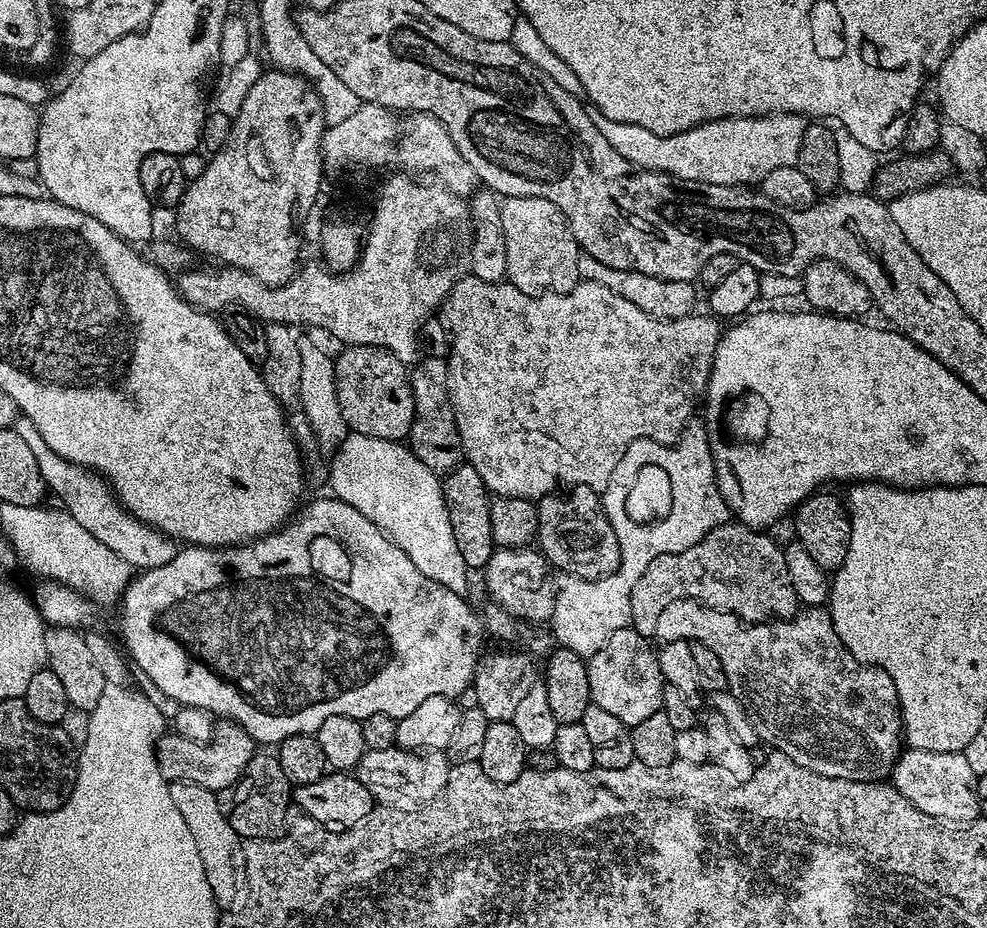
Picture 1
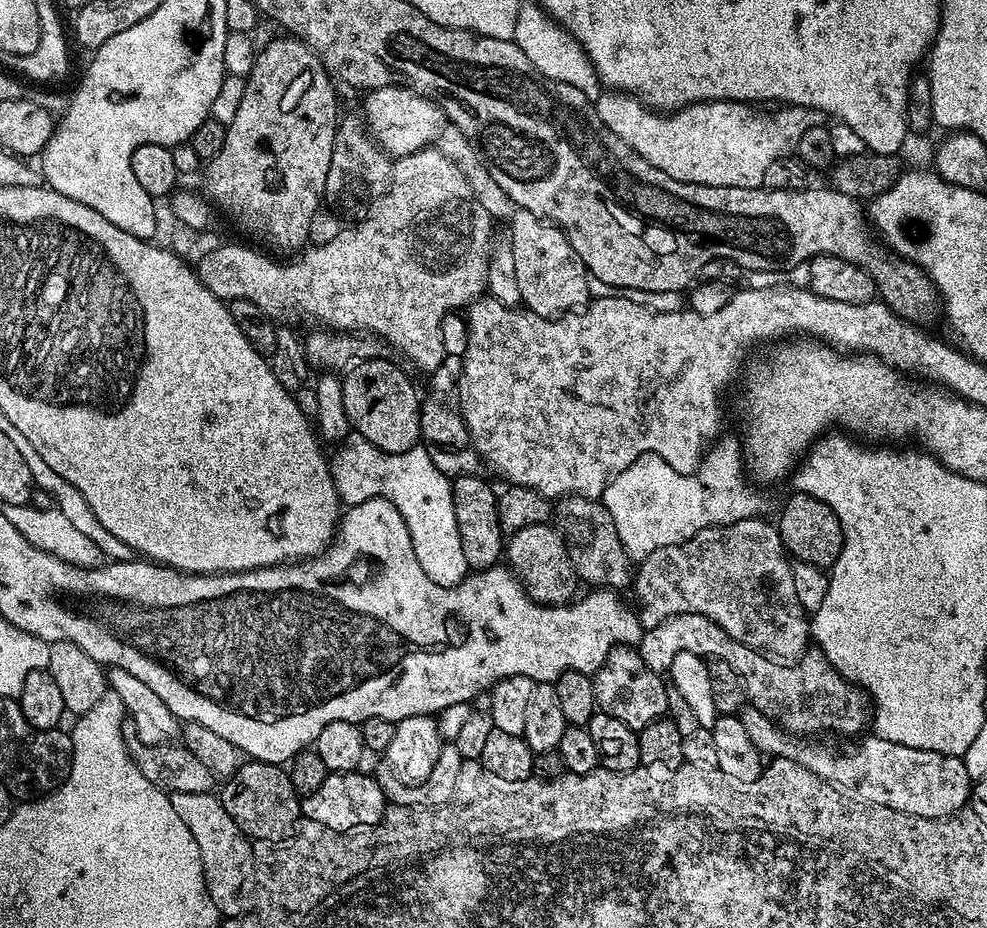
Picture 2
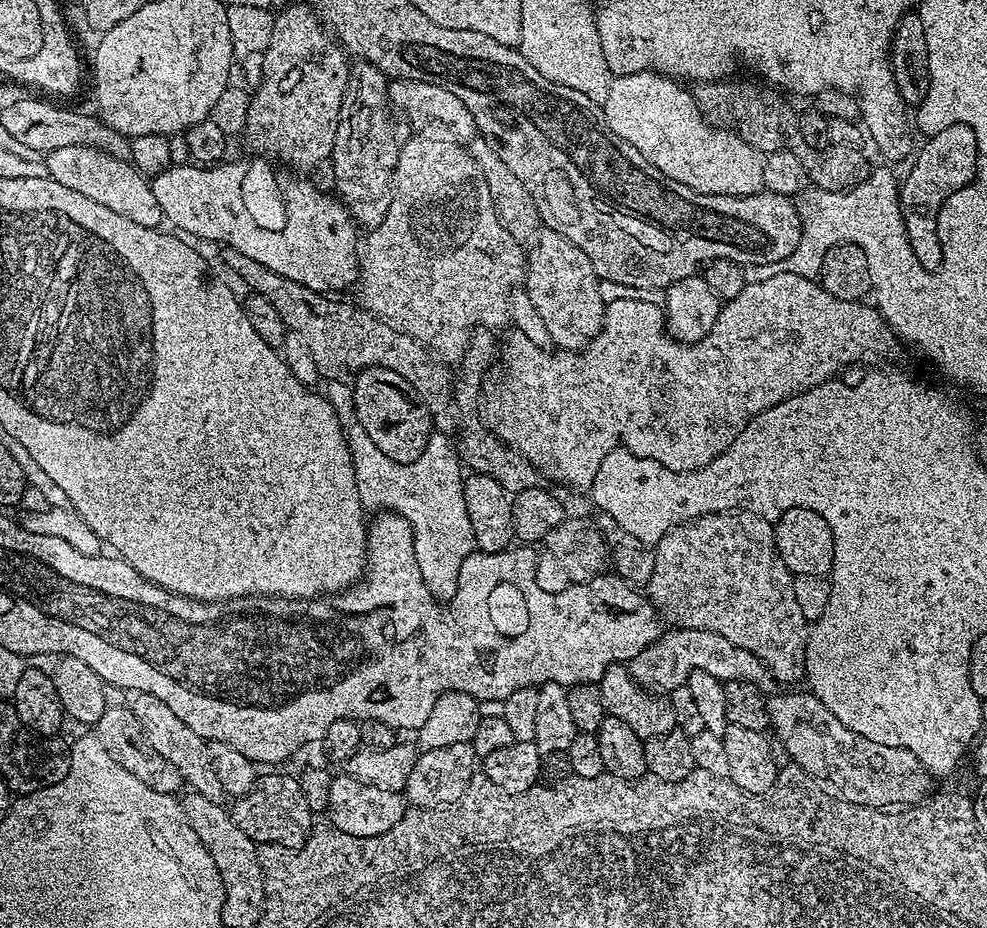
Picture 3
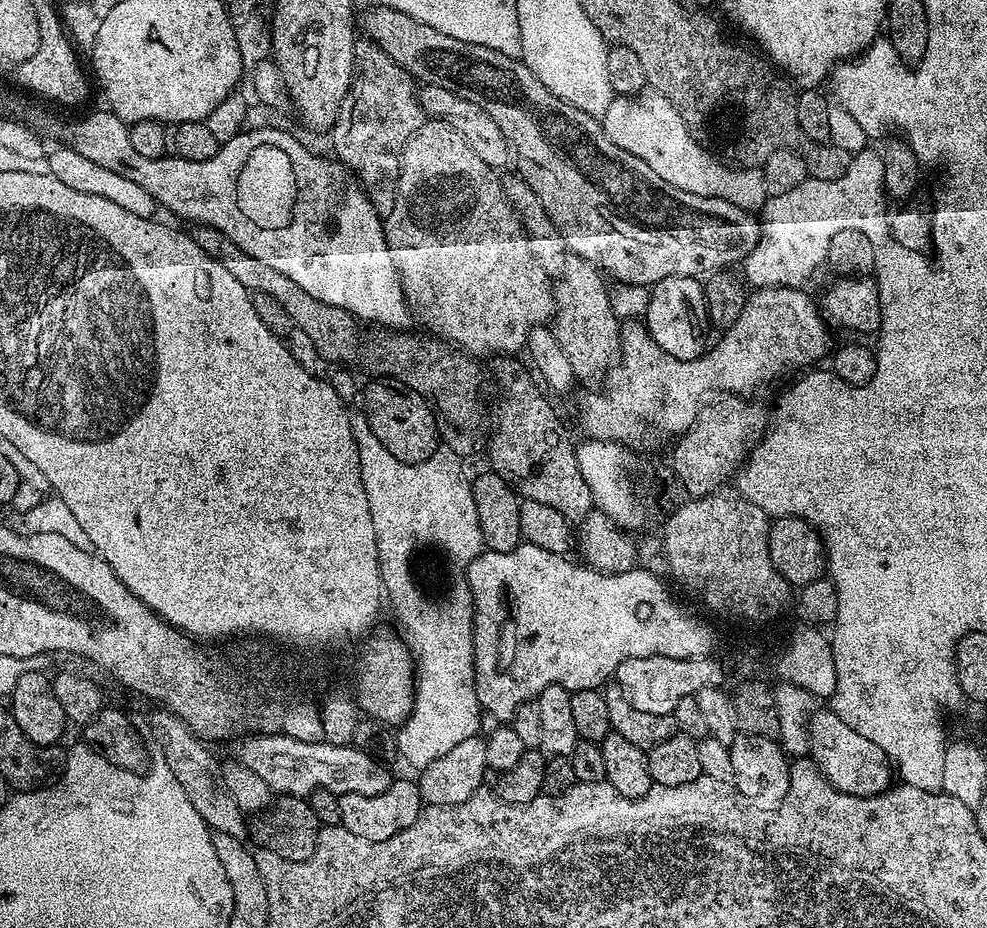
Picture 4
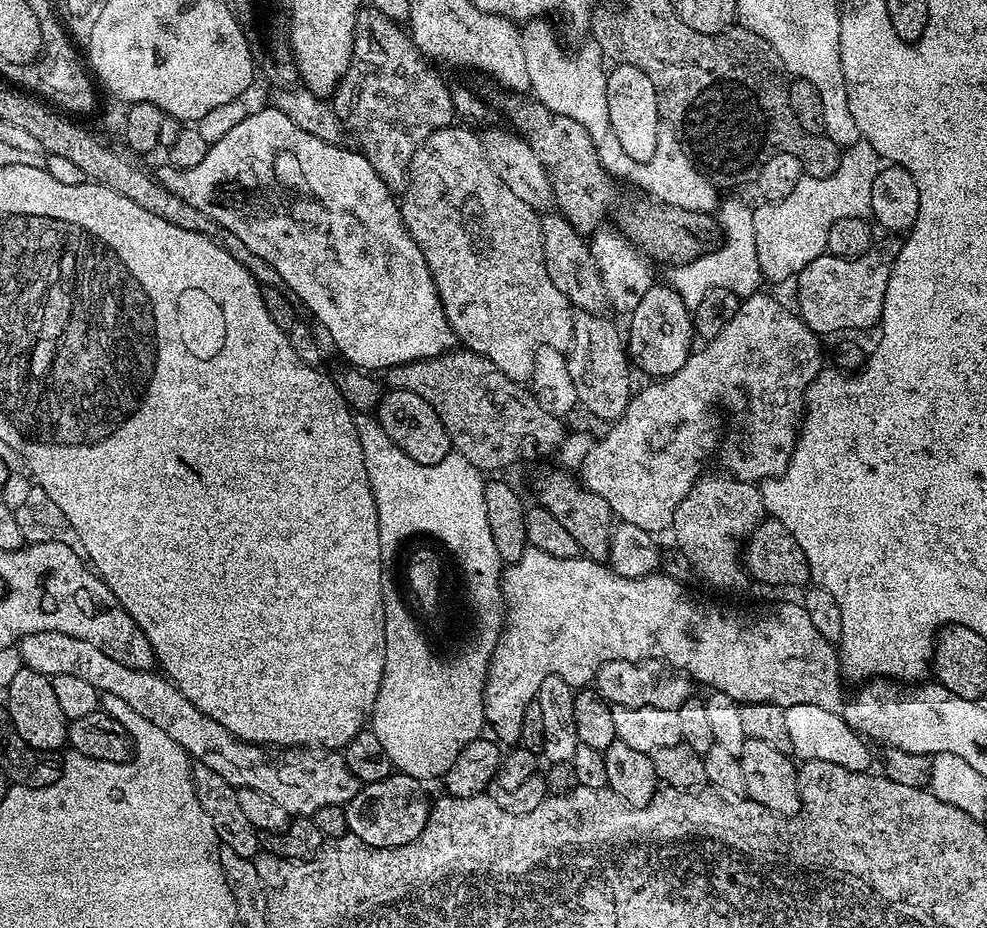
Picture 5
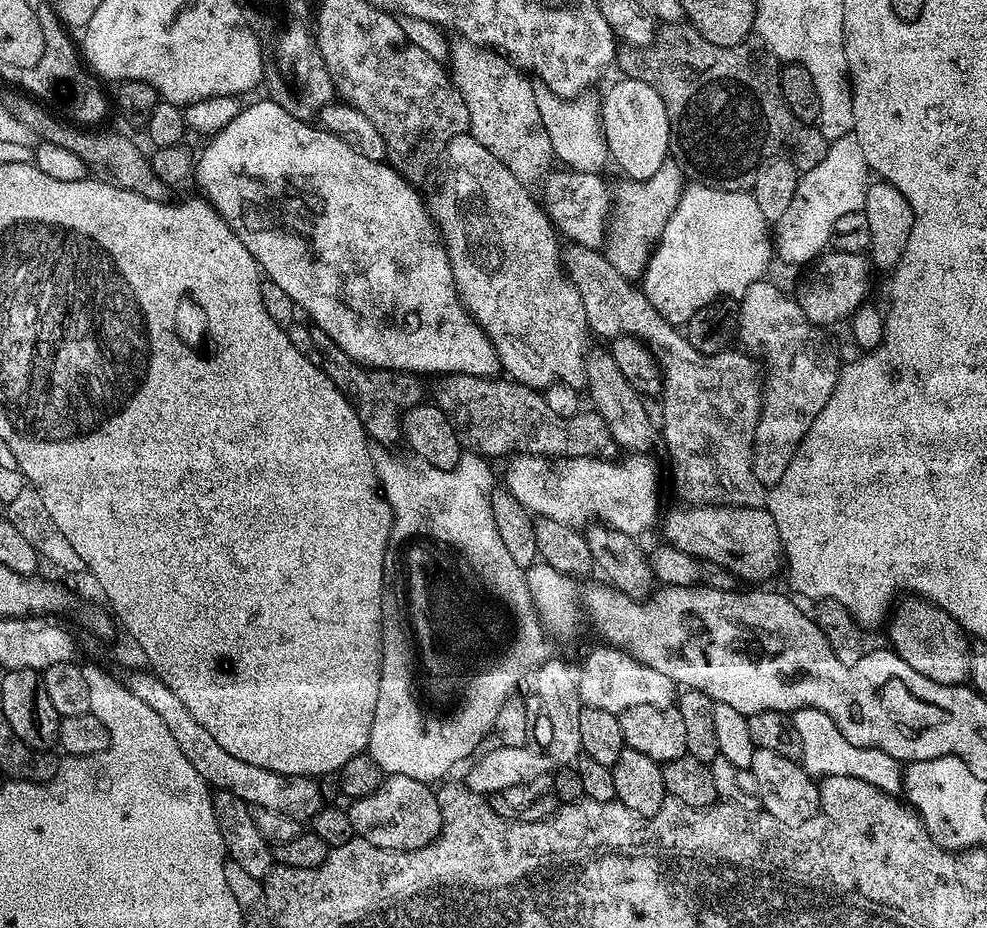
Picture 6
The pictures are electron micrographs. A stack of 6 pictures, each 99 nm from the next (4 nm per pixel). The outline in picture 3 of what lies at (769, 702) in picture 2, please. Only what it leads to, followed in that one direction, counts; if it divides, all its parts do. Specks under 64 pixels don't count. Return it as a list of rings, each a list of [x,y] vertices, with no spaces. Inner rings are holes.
[[[676,628],[665,631],[642,654],[627,661],[628,673],[653,694],[670,694],[680,684],[687,684],[692,672],[705,672],[721,678],[735,678],[767,689],[770,673],[754,654],[726,642],[722,634],[705,628]]]

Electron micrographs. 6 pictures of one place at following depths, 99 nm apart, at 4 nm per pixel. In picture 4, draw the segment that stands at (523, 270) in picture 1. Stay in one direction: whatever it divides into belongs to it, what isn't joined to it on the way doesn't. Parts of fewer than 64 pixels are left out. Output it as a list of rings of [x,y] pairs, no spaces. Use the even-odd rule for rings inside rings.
[[[572,258],[554,284],[554,331],[566,358],[570,358],[572,375],[577,381],[603,381],[620,350],[622,324],[610,308],[610,288],[608,284],[604,285],[603,279],[600,269],[590,261]]]

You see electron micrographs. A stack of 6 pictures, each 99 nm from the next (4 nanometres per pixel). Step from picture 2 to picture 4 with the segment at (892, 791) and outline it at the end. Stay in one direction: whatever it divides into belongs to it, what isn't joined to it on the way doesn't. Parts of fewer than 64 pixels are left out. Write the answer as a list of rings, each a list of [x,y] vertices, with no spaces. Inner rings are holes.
[[[831,710],[813,711],[806,724],[810,759],[820,769],[820,773],[840,792],[855,796],[876,796],[879,792],[893,787],[892,768],[894,764],[888,753],[878,750],[877,744],[870,742],[856,728],[846,726]]]

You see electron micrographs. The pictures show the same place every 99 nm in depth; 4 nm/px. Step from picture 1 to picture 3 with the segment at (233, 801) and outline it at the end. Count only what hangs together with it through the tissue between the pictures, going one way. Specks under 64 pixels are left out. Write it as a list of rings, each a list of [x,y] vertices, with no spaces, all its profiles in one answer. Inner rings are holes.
[[[268,770],[257,779],[256,785],[245,796],[235,797],[230,811],[238,830],[246,833],[257,846],[270,844],[277,848],[301,848],[314,827],[314,814],[302,795],[302,786],[295,775],[283,776],[280,770]]]

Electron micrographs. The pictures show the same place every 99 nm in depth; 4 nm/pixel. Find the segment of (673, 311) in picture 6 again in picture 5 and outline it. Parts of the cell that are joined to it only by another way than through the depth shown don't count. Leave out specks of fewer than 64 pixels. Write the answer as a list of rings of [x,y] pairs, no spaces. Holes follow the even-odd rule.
[[[725,199],[718,208],[718,216],[720,214],[719,219],[722,221],[722,243],[696,260],[677,264],[669,271],[672,273],[666,277],[667,283],[680,295],[682,302],[686,302],[688,309],[696,308],[698,302],[702,302],[702,298],[706,298],[706,294],[715,288],[725,288],[741,298],[761,291],[762,277],[755,250],[752,211],[740,200]]]

